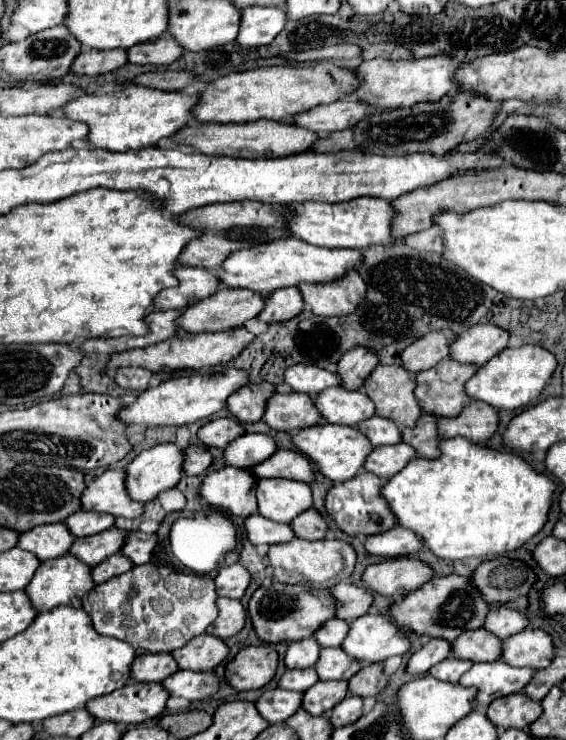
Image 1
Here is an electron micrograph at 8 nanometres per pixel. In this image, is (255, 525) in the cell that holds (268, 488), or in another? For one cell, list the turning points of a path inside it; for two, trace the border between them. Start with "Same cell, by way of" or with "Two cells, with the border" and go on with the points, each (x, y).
Two cells, with the border (259, 515), (262, 515), (265, 519), (270, 519), (272, 522), (275, 523), (290, 524)

